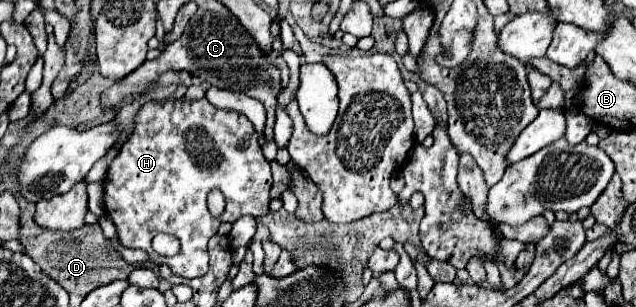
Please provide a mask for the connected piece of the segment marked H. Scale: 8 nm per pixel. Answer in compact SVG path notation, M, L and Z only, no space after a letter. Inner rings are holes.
M170 99L164 105L146 103L136 115L136 127L132 135L122 145L118 157L112 161L106 181L104 181L104 201L106 213L116 223L118 239L124 247L144 249L150 255L150 261L158 265L168 265L180 277L202 277L208 269L208 239L216 235L220 223L234 223L244 215L262 217L270 211L270 187L272 173L270 163L266 161L260 145L256 129L250 121L228 109L216 109L210 101L176 101ZM212 189L220 189L226 199L226 209L220 217L212 217L208 213L206 197ZM156 233L170 233L180 239L182 249L174 257L162 257L152 249L152 237Z

